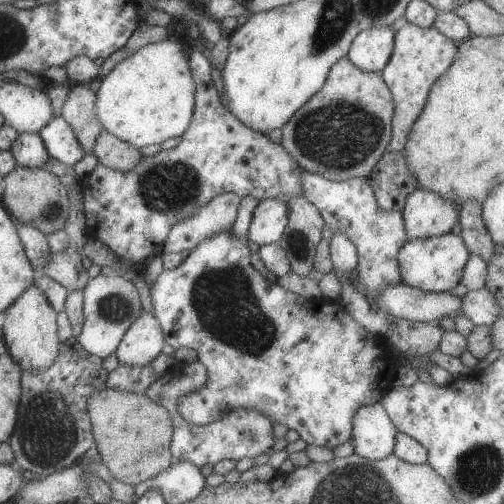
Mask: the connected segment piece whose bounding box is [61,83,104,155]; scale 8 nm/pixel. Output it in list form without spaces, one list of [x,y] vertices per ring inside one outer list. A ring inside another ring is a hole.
[[[74,83],[70,86],[70,94],[62,107],[61,116],[66,118],[66,122],[74,130],[86,155],[93,154],[96,140],[104,130],[98,119],[96,100],[96,94],[92,92],[89,84]]]

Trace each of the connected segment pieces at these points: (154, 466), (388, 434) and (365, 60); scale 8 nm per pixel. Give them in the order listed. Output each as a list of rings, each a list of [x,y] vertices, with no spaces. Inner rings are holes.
[[[104,388],[90,396],[87,408],[96,448],[115,479],[136,486],[170,468],[174,426],[164,406],[142,394]]]
[[[382,402],[360,408],[354,414],[351,440],[355,454],[366,459],[384,459],[393,454],[397,430],[386,416]]]
[[[394,26],[366,28],[354,38],[347,58],[361,70],[381,72],[392,57],[396,31]]]

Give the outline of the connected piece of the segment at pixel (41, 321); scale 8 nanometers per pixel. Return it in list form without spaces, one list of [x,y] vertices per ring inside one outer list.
[[[30,284],[30,288],[26,288],[26,292],[6,308],[5,314],[6,320],[2,328],[4,341],[8,353],[20,364],[22,371],[28,368],[48,368],[50,364],[54,364],[61,344],[57,313],[42,290],[36,284]]]

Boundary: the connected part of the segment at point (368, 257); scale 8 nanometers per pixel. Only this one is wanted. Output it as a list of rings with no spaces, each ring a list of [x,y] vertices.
[[[302,169],[302,188],[307,202],[318,208],[325,226],[331,231],[346,232],[358,252],[359,285],[374,294],[386,286],[403,283],[398,264],[398,254],[406,244],[408,234],[400,211],[384,212],[378,208],[374,190],[367,178],[350,178],[344,182],[332,182],[322,176]]]

